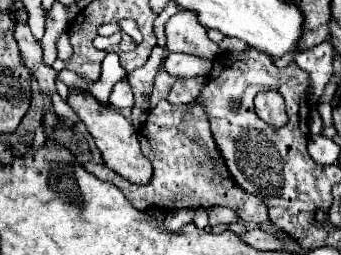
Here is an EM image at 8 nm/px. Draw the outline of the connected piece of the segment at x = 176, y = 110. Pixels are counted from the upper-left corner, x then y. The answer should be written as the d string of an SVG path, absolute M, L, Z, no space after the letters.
M159 101L155 109L151 109L145 127L139 131L141 151L153 165L153 179L149 185L137 187L115 175L107 165L85 163L85 169L101 181L109 181L121 189L121 193L129 199L129 203L141 211L145 209L163 209L163 211L177 211L177 209L211 209L211 207L231 207L241 221L261 227L267 221L267 207L261 199L251 193L239 189L215 147L211 137L209 121L205 117L203 107L197 105L171 105L169 101Z

